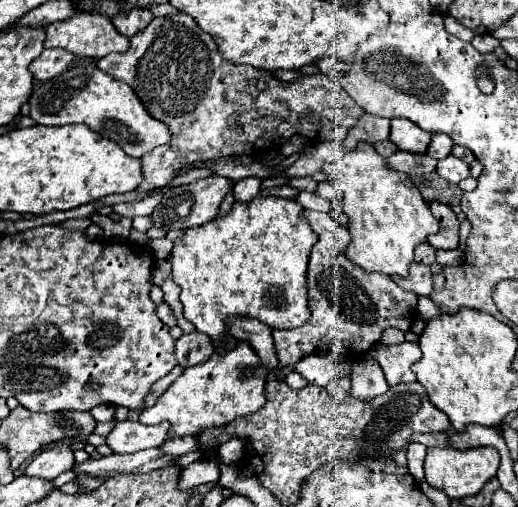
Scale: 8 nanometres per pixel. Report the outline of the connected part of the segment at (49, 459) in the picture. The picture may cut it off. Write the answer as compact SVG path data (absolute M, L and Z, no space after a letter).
M57 444L51 446L43 452L39 452L33 462L25 468L27 476L37 476L37 478L45 478L45 480L53 480L59 474L71 470L75 464L75 456L69 444Z

